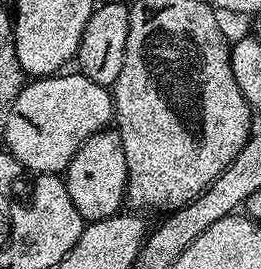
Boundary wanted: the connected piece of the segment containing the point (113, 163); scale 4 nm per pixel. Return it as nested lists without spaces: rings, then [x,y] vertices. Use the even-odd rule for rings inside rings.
[[[109,128],[90,136],[84,141],[82,148],[76,150],[76,155],[70,160],[68,169],[64,171],[62,177],[70,192],[70,200],[74,200],[74,208],[78,208],[85,223],[106,220],[121,213],[126,202],[128,173],[126,152],[122,148],[119,133]]]

